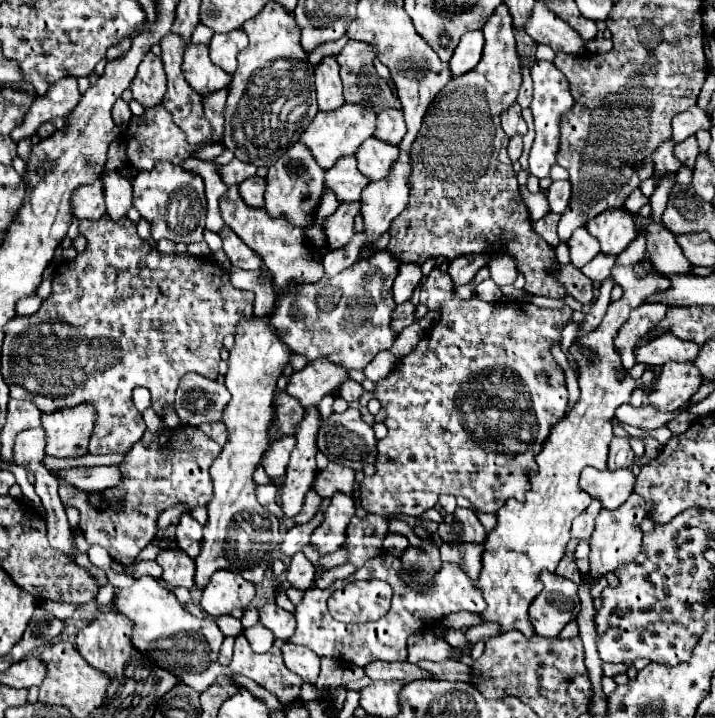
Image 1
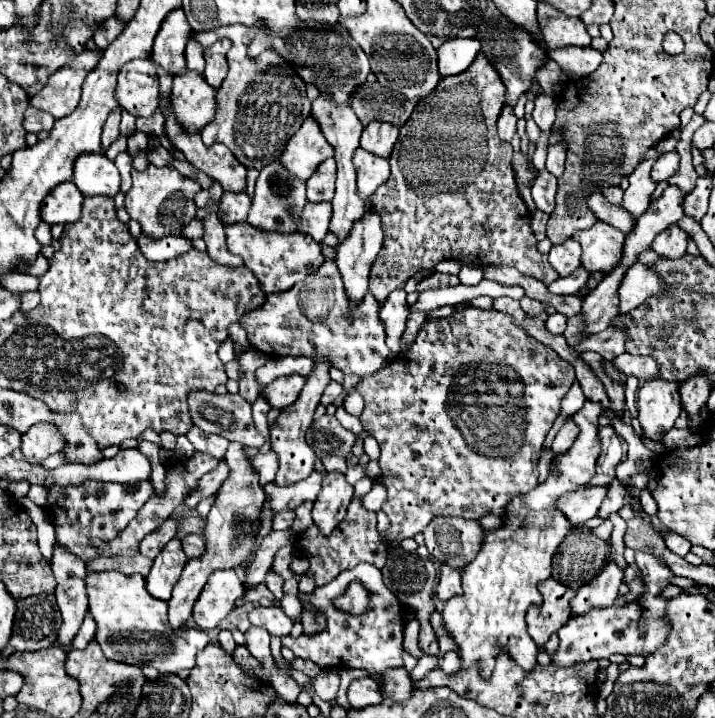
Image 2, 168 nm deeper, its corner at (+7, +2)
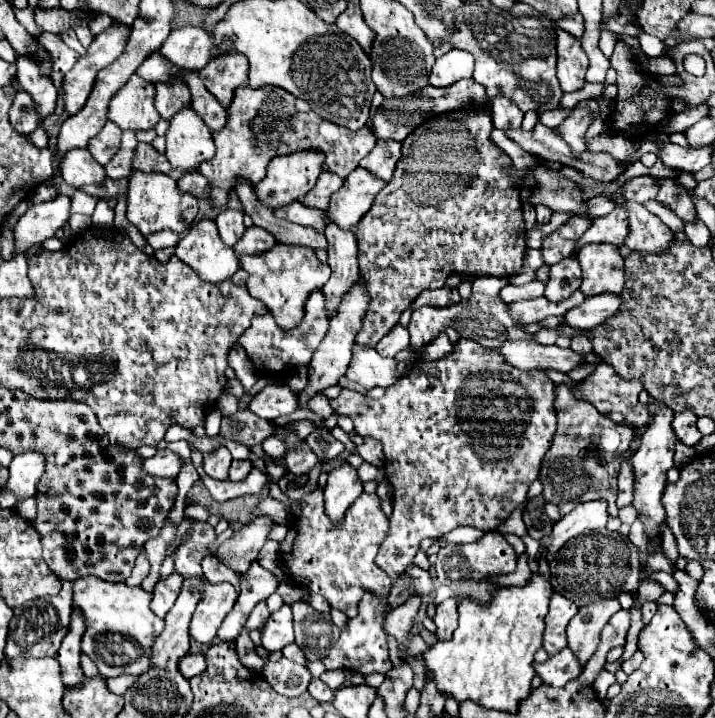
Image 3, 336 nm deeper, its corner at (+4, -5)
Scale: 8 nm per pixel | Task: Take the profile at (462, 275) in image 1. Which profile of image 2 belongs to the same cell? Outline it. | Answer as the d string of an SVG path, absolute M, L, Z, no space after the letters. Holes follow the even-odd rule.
M432 273L430 277L426 277L426 279L422 279L420 283L418 283L418 287L416 287L416 291L418 293L422 293L422 291L426 291L426 289L440 289L440 287L454 287L454 285L458 285L460 283L460 279L456 277L456 275L446 275L446 273Z

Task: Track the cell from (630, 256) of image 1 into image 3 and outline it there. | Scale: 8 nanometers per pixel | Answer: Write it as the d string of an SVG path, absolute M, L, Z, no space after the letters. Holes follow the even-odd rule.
M559 326L553 329L542 328L535 334L535 341L543 345L554 345L556 338L558 337L557 331Z

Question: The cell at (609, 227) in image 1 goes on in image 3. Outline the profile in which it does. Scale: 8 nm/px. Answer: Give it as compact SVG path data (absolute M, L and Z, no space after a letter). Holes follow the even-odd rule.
M591 244L579 252L581 264L581 292L583 296L597 296L597 294L621 294L625 282L625 268L623 258L619 256L619 248L607 244Z

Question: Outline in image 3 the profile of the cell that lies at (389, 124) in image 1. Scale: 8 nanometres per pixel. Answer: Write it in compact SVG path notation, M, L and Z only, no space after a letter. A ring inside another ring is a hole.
M377 140L371 154L367 158L363 158L363 162L359 162L359 166L369 170L369 174L373 174L375 178L389 182L393 172L395 172L395 164L397 164L399 156L401 156L401 144L399 142Z

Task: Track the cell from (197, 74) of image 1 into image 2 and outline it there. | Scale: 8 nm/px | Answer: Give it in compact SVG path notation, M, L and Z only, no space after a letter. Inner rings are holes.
M184 69L180 75L174 75L174 87L172 87L172 105L176 111L176 117L184 125L184 129L192 131L202 131L202 127L212 121L216 113L216 89L198 73Z

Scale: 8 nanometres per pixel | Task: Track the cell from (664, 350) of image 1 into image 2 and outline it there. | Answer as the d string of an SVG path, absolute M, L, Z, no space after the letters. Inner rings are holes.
M624 353L624 355L618 355L612 363L624 375L634 375L638 379L652 379L652 377L656 377L660 373L660 365L652 357Z

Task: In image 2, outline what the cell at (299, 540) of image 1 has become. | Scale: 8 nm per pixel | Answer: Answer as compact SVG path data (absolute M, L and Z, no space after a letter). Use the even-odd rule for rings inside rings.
M286 529L286 531L272 531L268 537L262 539L258 551L256 551L256 557L254 561L250 563L248 571L246 571L246 585L258 585L264 581L270 565L272 565L272 559L276 555L276 551L288 543L294 543L296 541L296 533L292 529Z

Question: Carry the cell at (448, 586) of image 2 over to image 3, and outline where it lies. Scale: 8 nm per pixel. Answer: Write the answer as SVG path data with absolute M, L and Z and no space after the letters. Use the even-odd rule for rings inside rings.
M447 598L445 602L441 602L437 606L437 614L433 618L435 622L435 636L437 640L447 640L451 638L455 626L457 626L457 600L455 598Z

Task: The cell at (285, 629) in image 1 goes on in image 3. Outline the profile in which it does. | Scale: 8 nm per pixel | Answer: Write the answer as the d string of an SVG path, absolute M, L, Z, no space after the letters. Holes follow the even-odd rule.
M283 604L277 612L273 612L267 622L265 630L261 634L263 648L267 652L277 652L283 650L287 644L293 642L293 616L291 616L291 606Z

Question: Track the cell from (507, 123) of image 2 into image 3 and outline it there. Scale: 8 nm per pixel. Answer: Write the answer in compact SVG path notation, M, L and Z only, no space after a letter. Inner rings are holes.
M499 94L491 100L491 114L493 114L493 126L499 130L509 130L509 128L521 128L523 112L517 108L517 104Z

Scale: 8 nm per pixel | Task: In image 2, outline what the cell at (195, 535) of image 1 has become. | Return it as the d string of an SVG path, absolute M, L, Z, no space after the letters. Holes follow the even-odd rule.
M190 533L190 535L182 537L182 549L184 549L184 553L186 553L188 559L192 559L192 557L200 557L200 555L204 553L204 541L202 541L200 535Z

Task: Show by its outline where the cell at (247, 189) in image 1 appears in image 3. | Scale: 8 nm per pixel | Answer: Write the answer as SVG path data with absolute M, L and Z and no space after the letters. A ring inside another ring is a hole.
M221 210L219 216L215 218L215 224L217 224L217 230L219 230L219 236L221 240L227 244L227 246L235 246L235 242L243 236L245 232L245 224L243 224L243 212L241 210Z

